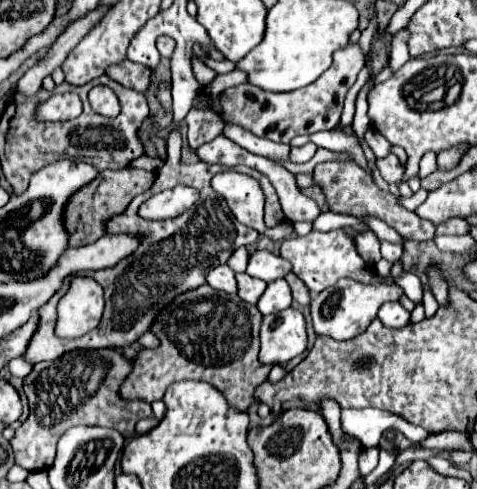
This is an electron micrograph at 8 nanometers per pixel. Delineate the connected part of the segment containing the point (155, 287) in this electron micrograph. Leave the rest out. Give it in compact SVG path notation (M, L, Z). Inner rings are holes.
M174 129L168 137L168 159L162 165L162 169L156 173L154 185L148 191L136 195L132 199L132 203L128 205L128 209L124 209L122 213L104 221L106 233L140 235L140 243L134 253L124 257L114 267L96 271L96 281L100 281L100 285L104 287L104 297L106 297L106 307L104 307L100 325L92 333L88 333L80 339L58 339L54 335L56 303L58 303L60 295L64 295L64 291L68 289L68 283L64 281L62 289L56 291L50 297L50 301L38 309L40 321L38 321L36 333L32 335L28 349L24 353L24 359L30 365L60 359L62 355L76 351L76 349L120 349L120 347L136 343L144 333L148 333L152 329L152 323L156 321L156 317L168 303L172 303L178 295L204 285L206 273L212 267L216 267L218 263L224 265L238 245L250 245L250 243L258 241L260 233L256 229L250 229L250 227L242 225L240 221L236 221L232 211L228 209L224 197L216 195L214 189L212 189L212 203L210 203L210 179L216 173L224 171L224 167L208 165L208 163L186 165L180 159L180 149L182 149L182 135L180 135L180 129ZM180 183L196 187L200 191L204 219L194 217L198 205L192 207L190 211L186 211L184 215L180 215L176 219L168 219L168 221L146 221L146 219L138 217L136 211L144 199L150 199L150 195L156 195L164 189L170 189L172 185L180 185Z

